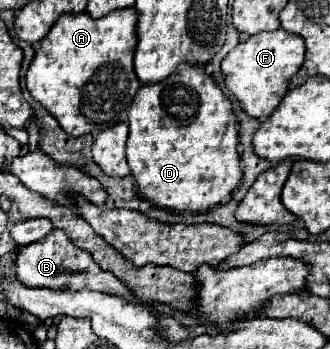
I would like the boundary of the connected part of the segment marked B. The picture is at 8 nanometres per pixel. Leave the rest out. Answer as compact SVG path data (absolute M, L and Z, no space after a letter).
M52 230L42 240L36 240L18 250L16 278L22 284L32 288L52 288L52 290L88 288L88 290L100 290L106 294L124 296L124 298L134 298L134 294L114 274L100 270L100 266L90 258L90 254L86 254L84 250L78 250L62 230Z

